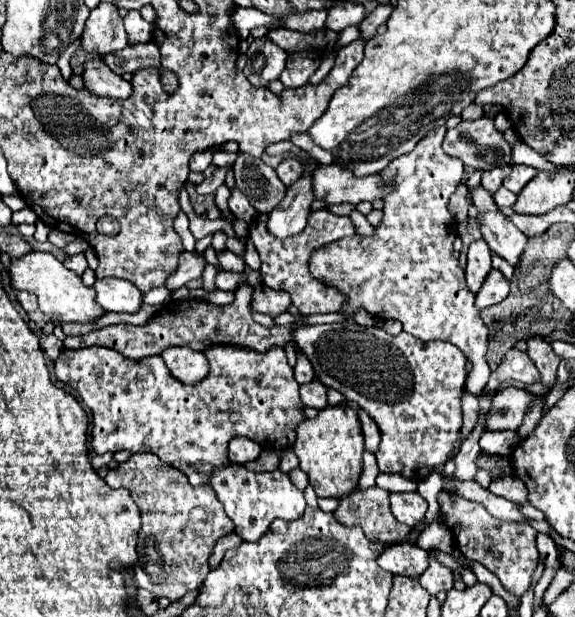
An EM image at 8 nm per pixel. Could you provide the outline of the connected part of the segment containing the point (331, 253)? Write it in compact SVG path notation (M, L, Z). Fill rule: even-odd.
M446 127L430 131L426 139L418 141L418 147L414 147L414 151L400 155L398 159L394 159L394 163L390 163L390 167L386 167L386 171L378 173L382 175L382 179L386 179L386 183L394 183L394 191L390 191L390 195L386 195L384 199L384 217L376 227L376 233L370 237L356 233L352 237L344 237L320 247L310 257L310 273L326 287L334 287L342 291L342 295L346 295L346 303L338 311L346 319L354 319L356 313L364 309L374 317L400 321L404 325L404 331L414 335L416 339L440 339L456 345L472 363L472 375L468 375L466 379L466 389L478 395L478 391L486 387L490 377L490 367L486 363L488 329L480 319L480 311L474 307L476 295L470 293L466 287L466 271L460 267L460 259L454 257L454 239L458 237L458 231L456 221L452 219L446 205L462 179L464 165L460 159L444 153L444 133Z

